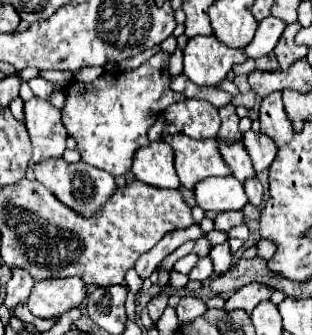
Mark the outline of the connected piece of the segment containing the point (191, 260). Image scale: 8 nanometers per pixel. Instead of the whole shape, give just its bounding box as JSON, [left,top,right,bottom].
[175,254,197,274]

